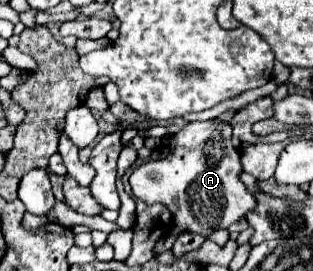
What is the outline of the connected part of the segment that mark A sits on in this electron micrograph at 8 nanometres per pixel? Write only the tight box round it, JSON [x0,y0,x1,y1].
[129,122,255,254]

